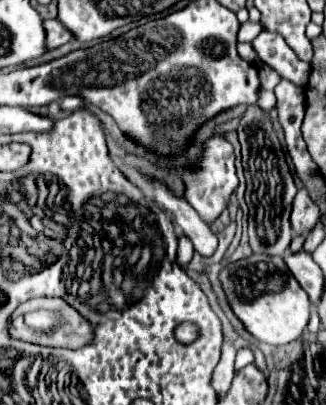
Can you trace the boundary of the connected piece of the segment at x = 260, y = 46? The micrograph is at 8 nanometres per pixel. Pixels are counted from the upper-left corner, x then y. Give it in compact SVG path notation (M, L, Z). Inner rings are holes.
M262 30L252 40L252 48L256 50L258 58L264 64L268 64L270 68L274 68L282 78L294 82L300 88L306 86L310 64L306 64L300 58L296 58L292 48L284 42L284 38L280 38L280 34Z

